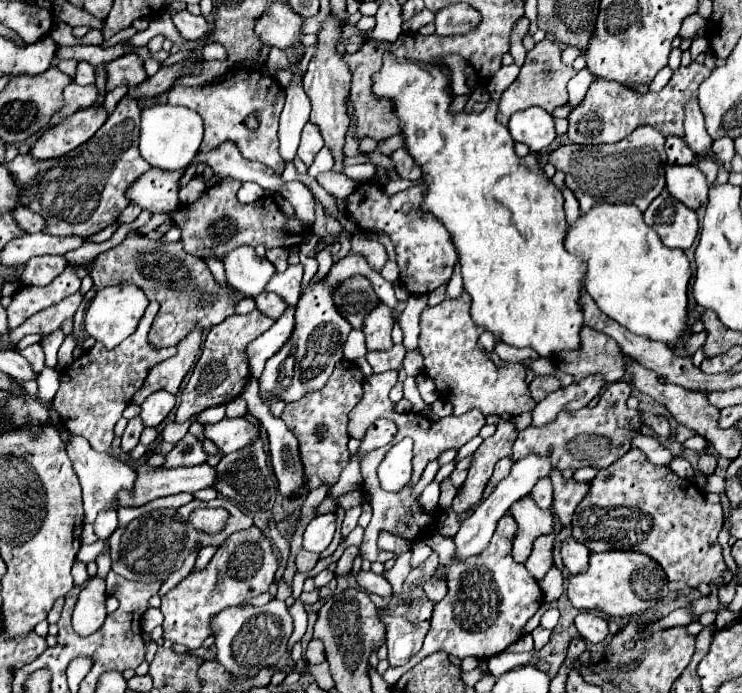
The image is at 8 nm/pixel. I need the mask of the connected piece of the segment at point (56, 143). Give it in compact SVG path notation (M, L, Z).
M101 106L81 108L69 118L65 118L61 124L51 126L39 136L39 140L31 146L31 156L39 160L49 160L63 156L77 146L85 144L87 138L91 138L107 120L107 112Z

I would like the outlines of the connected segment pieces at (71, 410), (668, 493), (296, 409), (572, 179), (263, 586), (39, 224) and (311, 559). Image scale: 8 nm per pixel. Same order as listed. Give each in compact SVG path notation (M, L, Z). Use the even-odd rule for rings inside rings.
M151 302L135 334L123 340L123 344L119 344L117 348L107 350L101 342L95 342L93 348L85 350L77 360L61 370L61 386L53 398L53 406L59 412L63 426L71 434L83 436L97 452L105 452L111 446L115 422L121 418L121 412L131 404L133 394L143 386L149 370L177 354L175 346L155 350L147 344L147 334L157 310L159 304Z
M631 448L627 456L595 476L591 492L581 500L571 524L575 540L591 552L643 552L663 566L669 580L683 580L691 588L711 580L723 586L721 572L725 570L725 560L717 542L723 524L721 504L707 502L699 486L687 478L679 478L665 466L653 466L637 448Z
M341 360L329 382L315 392L307 392L301 400L289 402L281 414L281 420L287 424L287 428L295 434L299 440L299 454L303 462L303 474L305 484L309 490L315 490L319 486L328 485L327 494L337 482L340 474L349 462L349 450L347 450L347 414L357 406L357 402L363 398L363 374L361 370L349 362Z
M639 126L623 138L617 144L605 144L605 146L579 146L579 144L567 144L557 148L551 156L549 162L565 174L565 186L575 194L575 198L581 202L581 212L587 212L595 202L609 202L609 204L633 204L641 212L665 190L665 172L663 166L667 162L665 150L665 136L653 128L653 126Z
M257 526L231 534L217 548L215 556L203 570L193 570L185 580L181 580L161 598L161 612L165 616L163 638L185 644L189 650L201 648L203 640L211 636L213 616L229 606L237 606L247 598L267 592L277 566L279 560L271 540Z
M15 206L13 208L13 218L19 220L19 228L25 230L27 234L33 234L33 232L43 232L43 218L39 218L35 212L23 208L23 206Z
M302 549L296 557L297 571L301 573L308 573L309 570L313 570L313 566L317 564L319 560L319 554L313 552L307 552Z

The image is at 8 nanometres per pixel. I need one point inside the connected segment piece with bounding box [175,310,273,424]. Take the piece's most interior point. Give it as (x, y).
(222, 371)

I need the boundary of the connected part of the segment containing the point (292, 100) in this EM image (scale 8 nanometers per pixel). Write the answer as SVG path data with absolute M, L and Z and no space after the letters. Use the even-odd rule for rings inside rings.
M295 72L291 86L287 86L285 90L287 90L287 102L279 120L279 152L285 160L293 160L297 154L303 124L309 122L311 104L309 104L309 96L301 86L299 72Z

